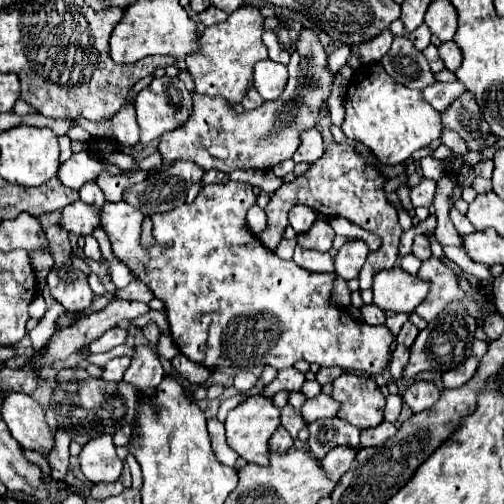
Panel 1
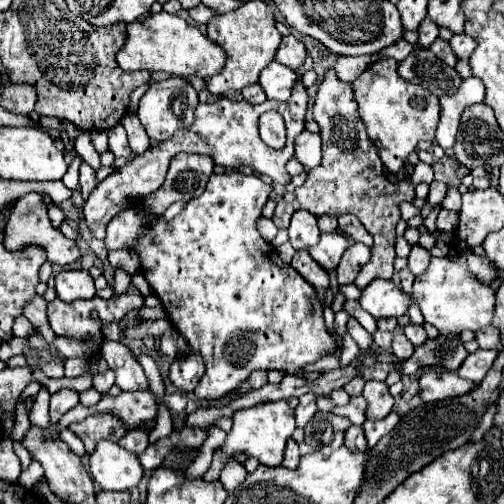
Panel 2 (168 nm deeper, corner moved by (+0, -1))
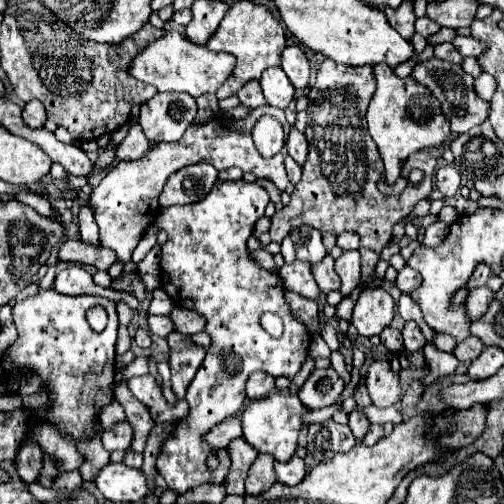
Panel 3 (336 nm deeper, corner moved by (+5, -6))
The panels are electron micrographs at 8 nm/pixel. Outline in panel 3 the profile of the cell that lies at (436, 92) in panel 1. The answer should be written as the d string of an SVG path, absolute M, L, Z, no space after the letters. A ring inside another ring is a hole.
M483 72L481 76L475 78L473 88L475 88L475 94L477 94L481 100L491 100L491 96L493 96L493 92L495 92L495 80L491 80L491 76L487 76L487 74Z

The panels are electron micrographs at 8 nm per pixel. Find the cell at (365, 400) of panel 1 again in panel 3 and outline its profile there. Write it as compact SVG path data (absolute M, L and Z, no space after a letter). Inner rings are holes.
M379 360L369 366L365 376L365 386L369 390L373 406L377 408L391 408L401 398L399 378L391 372L387 360Z

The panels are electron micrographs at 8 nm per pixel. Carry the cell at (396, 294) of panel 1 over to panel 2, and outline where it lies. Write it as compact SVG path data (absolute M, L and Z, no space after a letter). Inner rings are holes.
M374 279L368 283L366 289L362 289L360 305L366 309L374 319L380 317L402 317L408 311L410 297L396 287L392 281Z

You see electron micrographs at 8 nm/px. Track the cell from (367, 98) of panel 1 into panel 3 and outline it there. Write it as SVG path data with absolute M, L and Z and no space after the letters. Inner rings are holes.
M377 64L373 70L377 88L367 108L367 130L375 140L381 160L385 164L385 180L389 186L393 186L395 180L399 178L401 160L405 160L409 154L417 150L443 144L451 136L451 130L447 118L441 112L439 102L427 88L415 84L413 80L409 80L409 76L407 78L395 76L387 64Z

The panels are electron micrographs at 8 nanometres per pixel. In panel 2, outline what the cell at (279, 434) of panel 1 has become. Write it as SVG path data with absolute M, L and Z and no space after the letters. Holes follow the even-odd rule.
M290 439L290 441L288 441L288 445L286 445L286 455L284 455L282 465L284 465L286 469L296 469L296 467L298 467L298 463L300 463L300 449L298 449L296 441L294 441L294 439Z

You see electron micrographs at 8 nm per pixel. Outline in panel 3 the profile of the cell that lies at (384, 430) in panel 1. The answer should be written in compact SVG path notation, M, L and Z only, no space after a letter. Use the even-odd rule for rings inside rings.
M371 424L371 428L369 428L367 436L363 438L363 444L367 444L367 446L375 444L379 438L387 436L391 430L393 430L393 424L381 424L381 426L379 426L379 424Z

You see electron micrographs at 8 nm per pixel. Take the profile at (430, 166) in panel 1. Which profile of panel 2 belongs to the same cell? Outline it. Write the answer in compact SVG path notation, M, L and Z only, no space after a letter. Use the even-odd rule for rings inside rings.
M450 187L448 189L448 195L444 197L444 201L442 201L442 207L444 209L450 209L450 211L460 211L460 191L456 189L456 187Z

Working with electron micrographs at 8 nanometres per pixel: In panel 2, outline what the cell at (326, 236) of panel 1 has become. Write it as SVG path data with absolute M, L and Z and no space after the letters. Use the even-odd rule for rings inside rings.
M324 233L320 243L310 249L310 255L314 257L316 263L320 263L330 273L330 271L334 271L338 267L340 257L342 257L346 247L348 247L348 239L346 237Z

